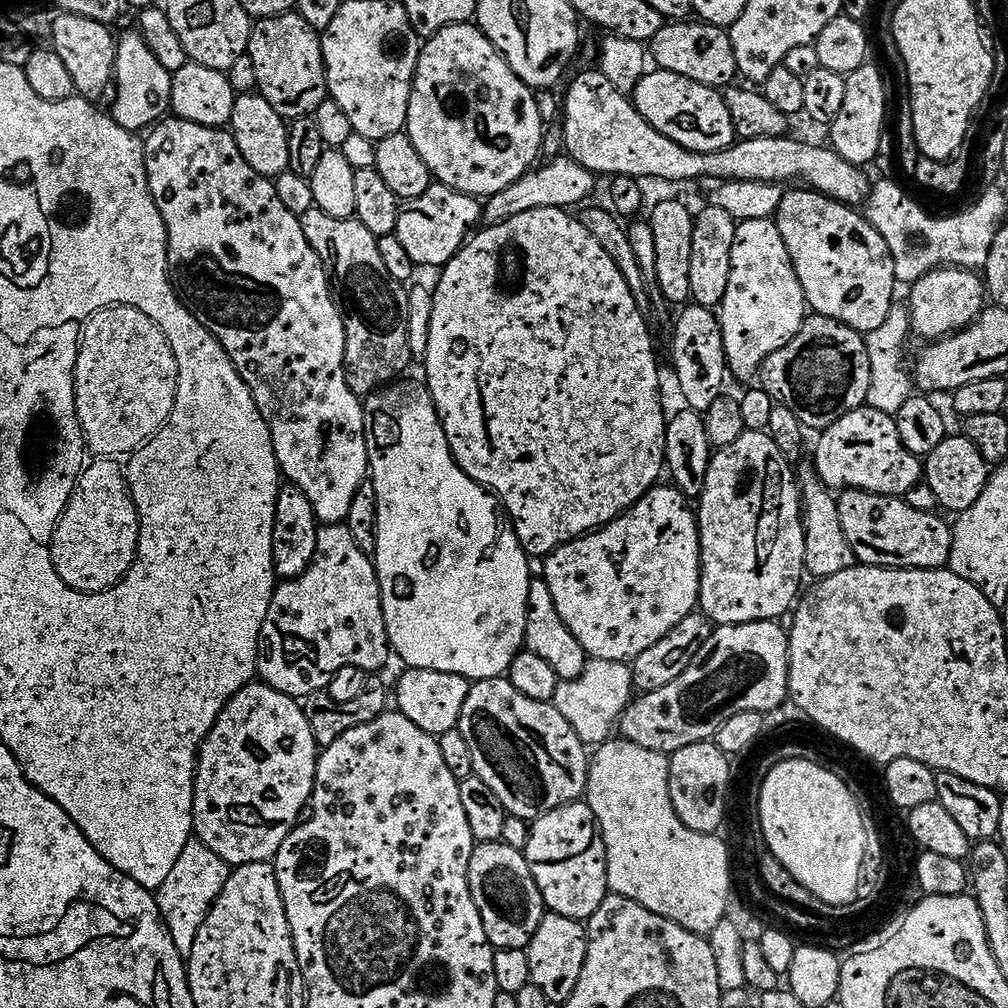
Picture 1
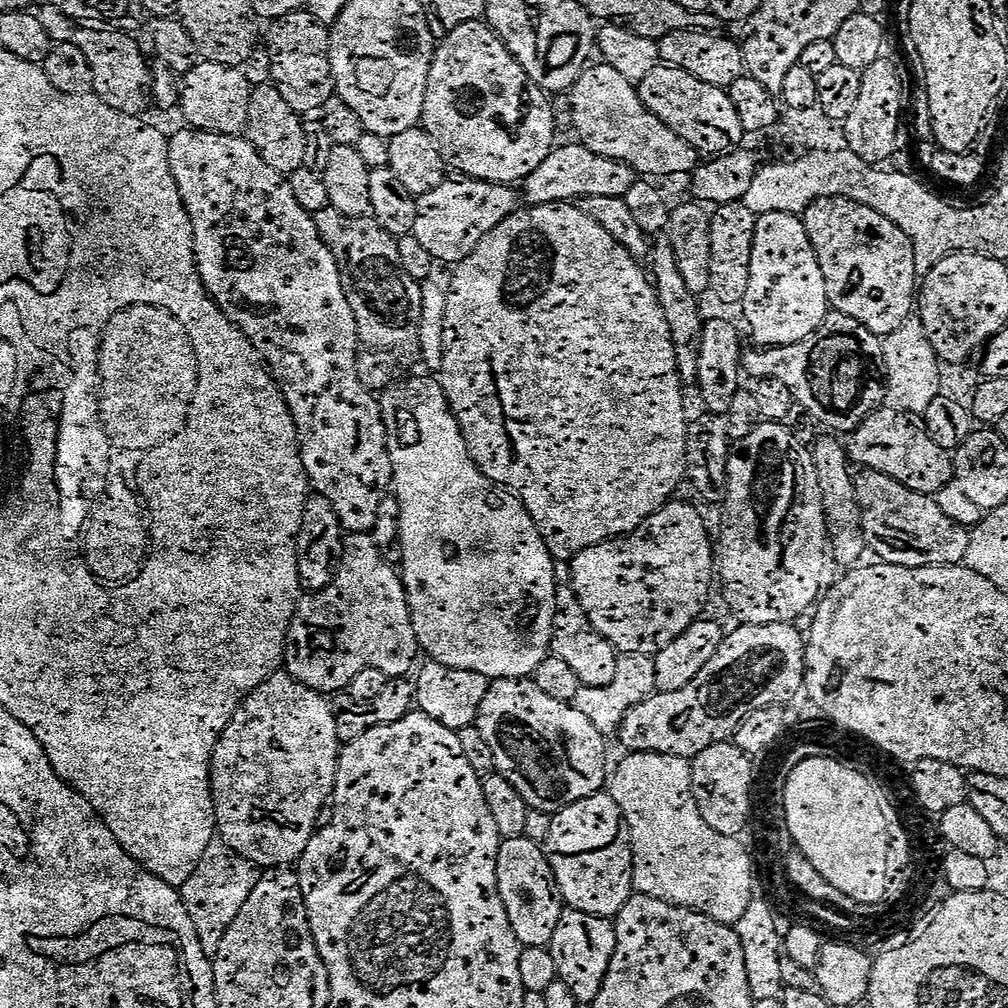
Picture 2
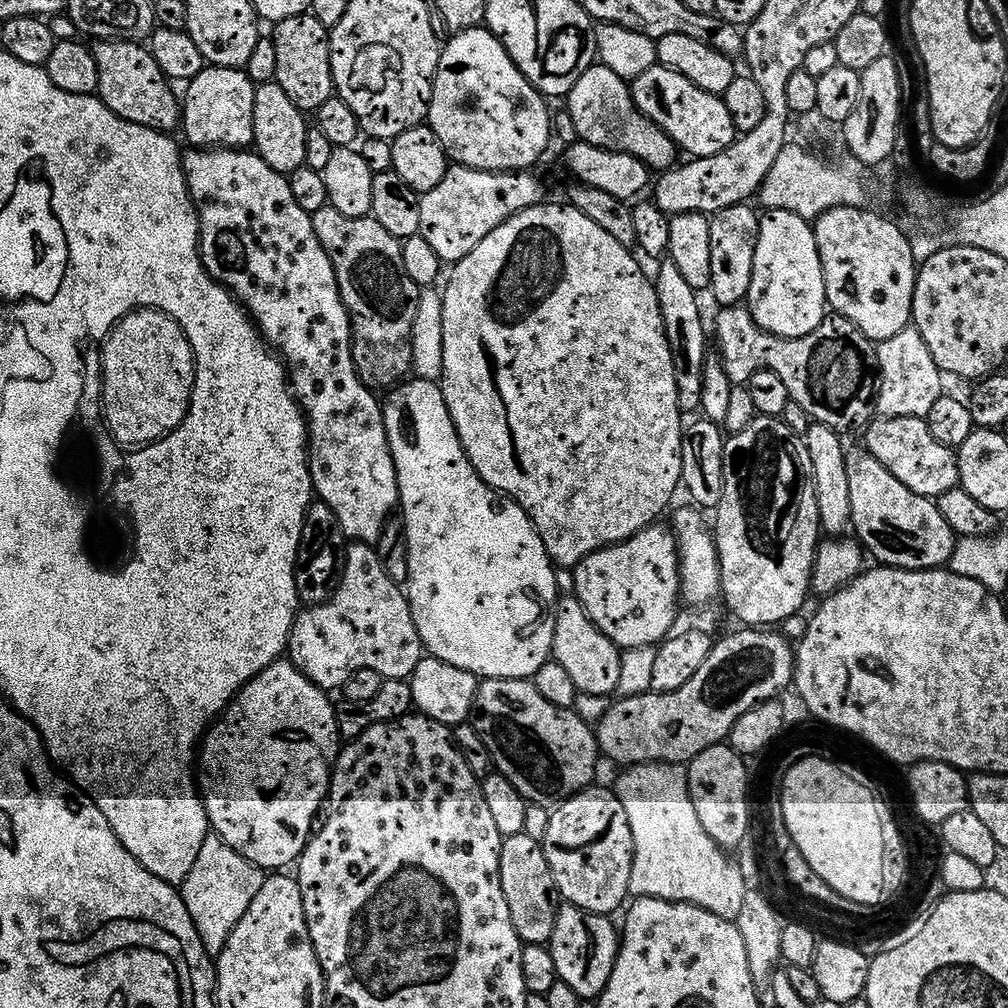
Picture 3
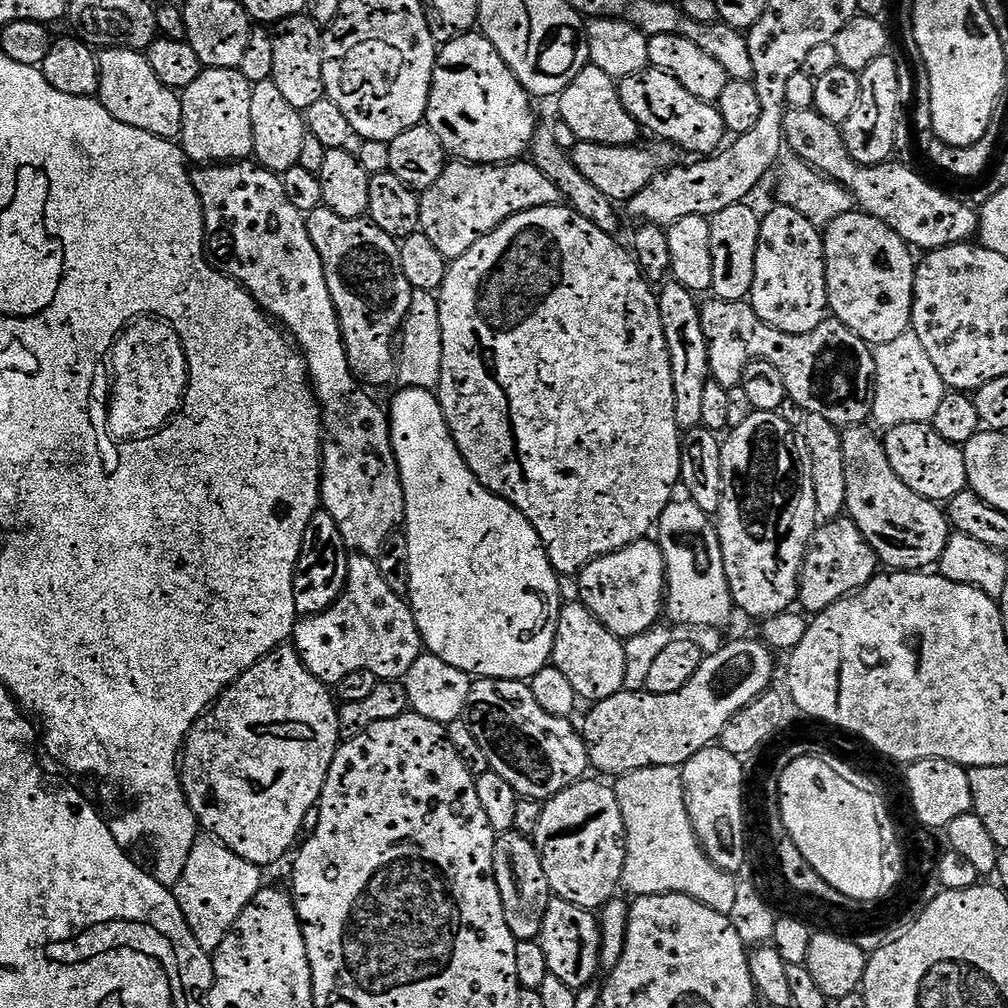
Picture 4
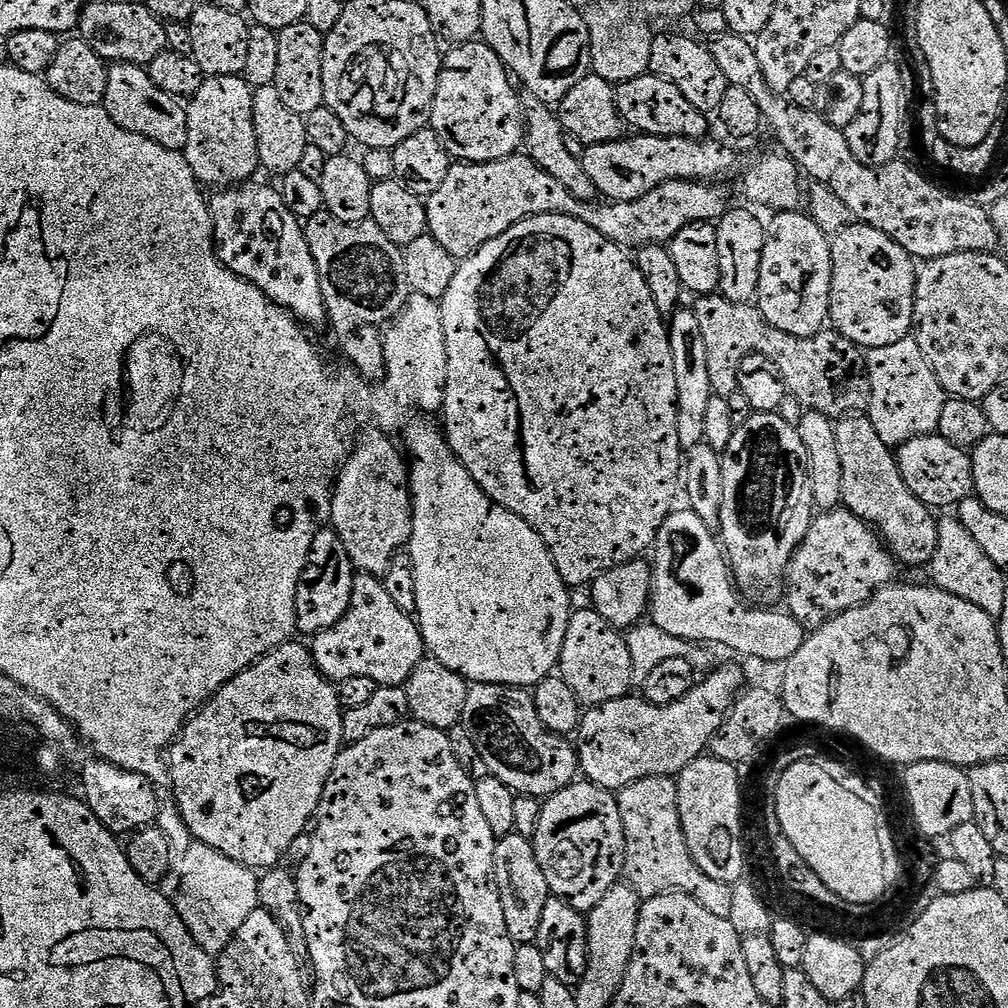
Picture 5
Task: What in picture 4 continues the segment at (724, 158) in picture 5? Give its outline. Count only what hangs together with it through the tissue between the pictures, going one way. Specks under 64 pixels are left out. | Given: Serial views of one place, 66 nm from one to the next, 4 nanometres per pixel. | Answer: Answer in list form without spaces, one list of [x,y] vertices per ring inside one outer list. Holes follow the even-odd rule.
[[[583,142],[575,145],[570,155],[574,166],[585,175],[587,181],[592,182],[598,190],[602,190],[613,202],[627,202],[637,196],[641,190],[658,175],[661,170],[673,167],[673,145],[664,142],[656,148],[640,148],[641,146],[606,146],[605,144],[586,144]]]

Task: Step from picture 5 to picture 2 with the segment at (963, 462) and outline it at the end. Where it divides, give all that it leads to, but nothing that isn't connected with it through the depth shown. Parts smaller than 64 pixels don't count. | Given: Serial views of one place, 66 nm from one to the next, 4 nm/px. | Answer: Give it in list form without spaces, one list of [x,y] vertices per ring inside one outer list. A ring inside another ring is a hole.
[[[881,406],[861,423],[859,421],[850,435],[845,448],[851,463],[897,479],[912,492],[934,496],[955,477],[955,461],[951,453],[930,440],[921,413],[899,412],[896,408]]]

